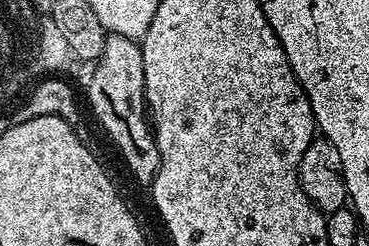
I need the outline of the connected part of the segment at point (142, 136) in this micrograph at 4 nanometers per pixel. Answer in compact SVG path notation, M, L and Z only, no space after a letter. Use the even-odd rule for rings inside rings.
M108 33L104 51L94 63L95 71L87 82L87 102L102 128L107 132L128 170L143 184L155 178L160 167L160 152L151 131L143 96L145 72L143 47L134 38Z

